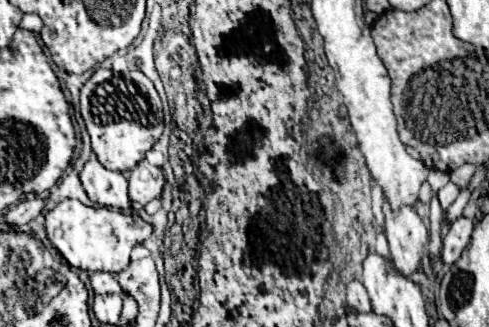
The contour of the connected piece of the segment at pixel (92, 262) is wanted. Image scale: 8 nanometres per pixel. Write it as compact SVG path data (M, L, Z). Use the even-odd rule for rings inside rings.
M63 200L45 216L47 238L61 252L61 256L75 268L87 272L121 272L129 264L133 246L151 236L153 226L141 216L127 216L117 208L91 208L79 200Z

